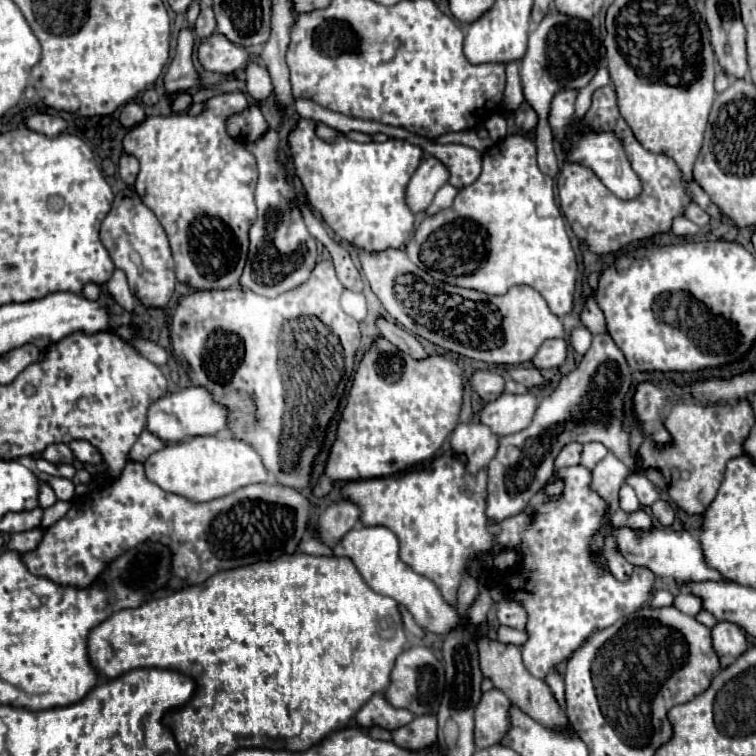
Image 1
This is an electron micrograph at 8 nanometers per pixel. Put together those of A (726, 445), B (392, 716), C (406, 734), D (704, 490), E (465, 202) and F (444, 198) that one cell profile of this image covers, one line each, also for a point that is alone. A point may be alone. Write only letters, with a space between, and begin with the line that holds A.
A D
B
C
E
F

